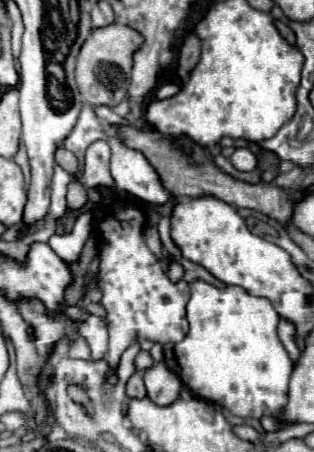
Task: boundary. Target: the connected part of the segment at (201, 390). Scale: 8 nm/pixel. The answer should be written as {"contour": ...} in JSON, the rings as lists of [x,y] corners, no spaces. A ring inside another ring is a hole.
{"contour":[[[203,280],[191,282],[191,298],[187,302],[189,334],[177,344],[165,346],[165,364],[175,372],[181,382],[203,400],[219,404],[241,418],[277,416],[287,404],[287,386],[293,370],[281,340],[277,338],[279,316],[271,308],[271,302],[261,296],[251,296],[241,286],[215,288]]]}

